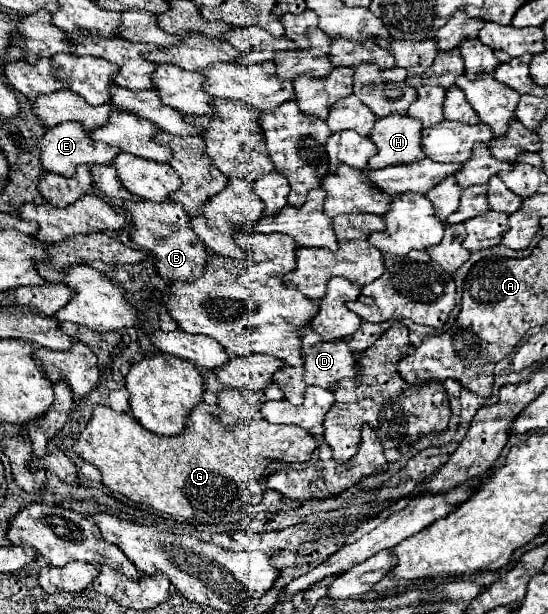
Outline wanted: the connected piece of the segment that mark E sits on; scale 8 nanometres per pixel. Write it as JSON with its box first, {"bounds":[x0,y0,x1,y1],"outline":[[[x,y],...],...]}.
{"bounds":[38,123,118,177],"outline":[[[60,123],[56,127],[46,129],[42,139],[38,141],[40,149],[40,167],[48,173],[56,173],[62,177],[72,177],[78,165],[90,165],[90,163],[112,163],[118,155],[114,149],[108,149],[108,145],[100,141],[92,141],[88,137],[88,129],[84,129],[80,123]]]}

